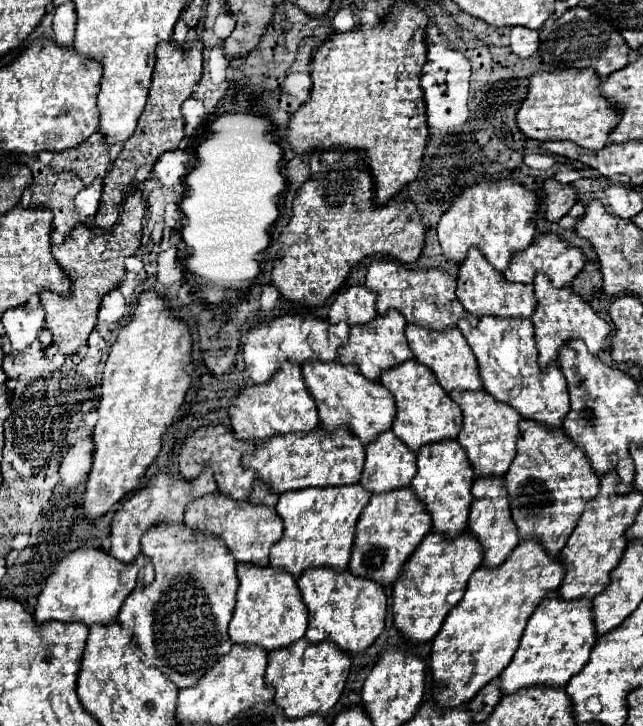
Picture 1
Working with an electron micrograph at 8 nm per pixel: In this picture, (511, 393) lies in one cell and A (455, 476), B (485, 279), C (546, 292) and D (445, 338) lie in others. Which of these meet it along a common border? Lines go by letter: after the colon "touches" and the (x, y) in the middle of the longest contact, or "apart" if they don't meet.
A: apart
B: touches (503, 318)
C: touches (536, 348)
D: touches (473, 354)

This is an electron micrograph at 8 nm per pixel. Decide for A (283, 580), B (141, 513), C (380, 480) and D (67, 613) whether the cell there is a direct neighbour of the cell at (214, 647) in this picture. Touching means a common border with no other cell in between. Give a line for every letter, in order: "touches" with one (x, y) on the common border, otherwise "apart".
A: touches (234, 605)
B: touches (151, 528)
C: apart
D: touches (152, 566)

